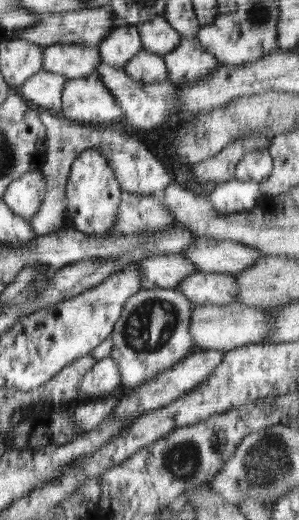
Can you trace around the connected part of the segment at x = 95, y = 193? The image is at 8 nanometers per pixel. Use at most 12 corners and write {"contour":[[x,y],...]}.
{"contour":[[97,149],[71,165],[72,228],[109,237],[121,192]]}

